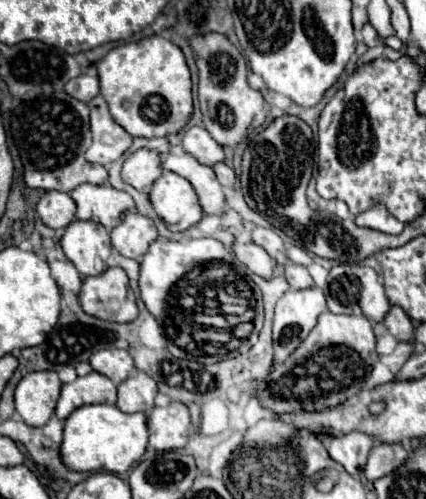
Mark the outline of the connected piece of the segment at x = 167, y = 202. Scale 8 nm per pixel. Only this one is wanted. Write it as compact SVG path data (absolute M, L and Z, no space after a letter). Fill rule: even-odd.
M168 170L152 184L150 202L172 232L184 232L204 216L192 184Z

